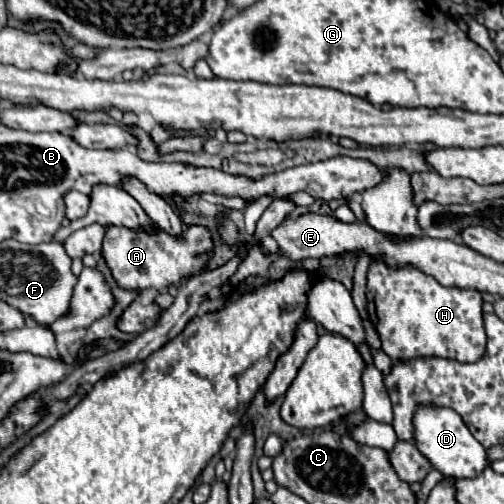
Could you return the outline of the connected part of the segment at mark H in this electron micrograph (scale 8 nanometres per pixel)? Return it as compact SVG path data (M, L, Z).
M374 260L368 268L366 298L370 320L382 340L382 350L394 364L424 356L476 362L484 354L484 312L478 290L446 288L410 264L392 268L382 260Z

